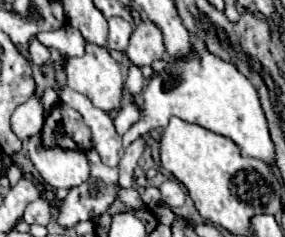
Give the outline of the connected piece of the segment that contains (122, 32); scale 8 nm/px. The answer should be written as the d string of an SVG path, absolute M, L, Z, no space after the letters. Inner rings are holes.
M108 18L108 26L110 26L110 32L108 32L108 44L106 48L110 50L126 50L128 48L128 40L130 40L130 34L132 34L132 26L124 20L124 18Z

